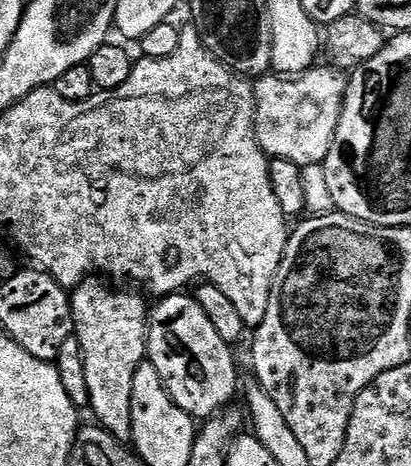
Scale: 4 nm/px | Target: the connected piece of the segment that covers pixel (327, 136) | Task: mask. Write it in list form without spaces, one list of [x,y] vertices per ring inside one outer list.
[[[327,63],[317,64],[311,69],[307,69],[305,73],[295,75],[265,75],[257,77],[254,81],[256,91],[256,138],[262,147],[262,151],[268,158],[277,157],[278,159],[290,159],[290,163],[298,163],[301,167],[320,167],[323,166],[326,155],[330,151],[330,143],[334,143],[334,131],[338,127],[338,119],[342,111],[342,103],[346,95],[346,87],[348,86],[348,73],[343,69],[336,69]]]

